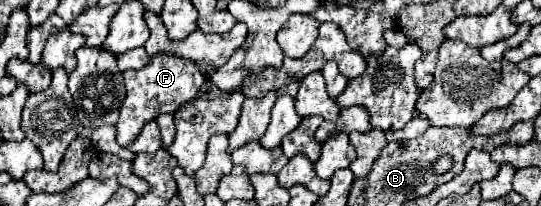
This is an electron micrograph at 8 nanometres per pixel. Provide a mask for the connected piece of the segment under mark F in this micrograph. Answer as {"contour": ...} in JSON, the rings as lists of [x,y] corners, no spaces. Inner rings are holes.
{"contour":[[[158,54],[150,60],[148,66],[144,66],[144,70],[124,72],[126,98],[116,124],[116,142],[120,146],[128,146],[128,142],[132,142],[140,134],[140,128],[148,120],[154,120],[164,112],[174,112],[184,102],[192,100],[204,82],[206,78],[200,74],[194,62],[188,62],[184,58],[172,58],[172,54]]]}

